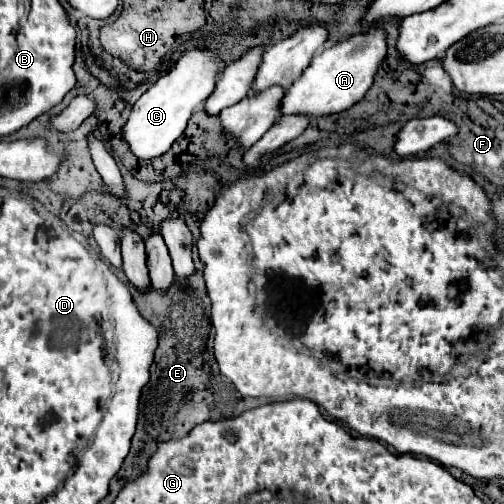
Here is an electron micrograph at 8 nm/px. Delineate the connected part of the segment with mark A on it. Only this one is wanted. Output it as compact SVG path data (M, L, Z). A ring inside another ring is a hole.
M377 24L377 28L365 30L361 34L323 48L313 56L309 68L301 74L301 78L295 80L293 86L287 90L285 100L281 104L281 114L307 114L309 118L317 118L347 110L349 106L359 102L371 88L377 68L385 60L385 56L387 32L381 24Z

